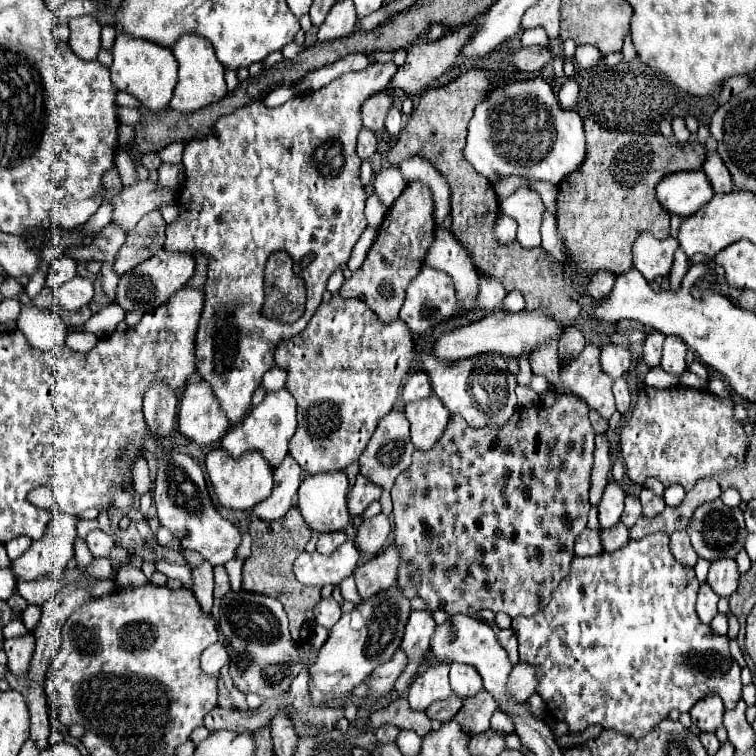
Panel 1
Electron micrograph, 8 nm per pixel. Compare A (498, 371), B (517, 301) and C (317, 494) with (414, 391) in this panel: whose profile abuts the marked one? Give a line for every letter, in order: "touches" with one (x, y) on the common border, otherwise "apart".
A: touches (430, 383)
B: apart
C: apart

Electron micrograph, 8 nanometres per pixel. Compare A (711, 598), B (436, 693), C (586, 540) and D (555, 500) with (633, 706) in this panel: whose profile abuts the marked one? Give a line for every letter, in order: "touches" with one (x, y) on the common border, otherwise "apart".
A: touches (695, 609)
B: apart
C: touches (590, 555)
D: touches (551, 594)

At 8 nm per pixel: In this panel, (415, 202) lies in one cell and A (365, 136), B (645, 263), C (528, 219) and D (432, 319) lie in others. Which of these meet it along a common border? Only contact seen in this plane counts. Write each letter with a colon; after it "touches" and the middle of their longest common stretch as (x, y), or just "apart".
A: apart
B: apart
C: apart
D: touches (406, 289)

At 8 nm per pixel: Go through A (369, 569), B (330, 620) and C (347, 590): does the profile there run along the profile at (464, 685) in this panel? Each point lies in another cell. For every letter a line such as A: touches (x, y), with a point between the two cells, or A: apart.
A: apart
B: apart
C: apart

